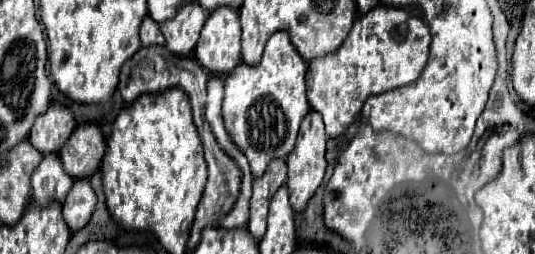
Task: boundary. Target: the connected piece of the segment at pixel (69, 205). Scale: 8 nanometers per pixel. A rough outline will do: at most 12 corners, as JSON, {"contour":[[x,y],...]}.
{"contour":[[75,178],[63,218],[75,232],[97,204],[87,178]]}

